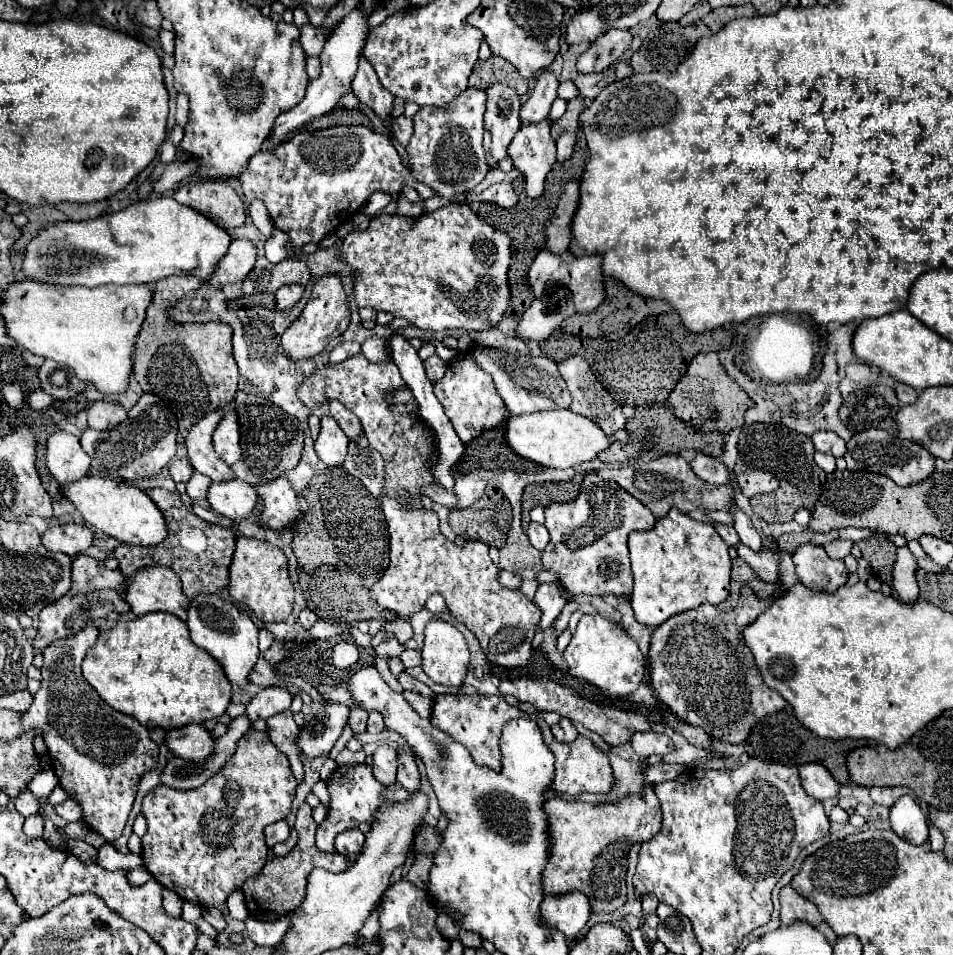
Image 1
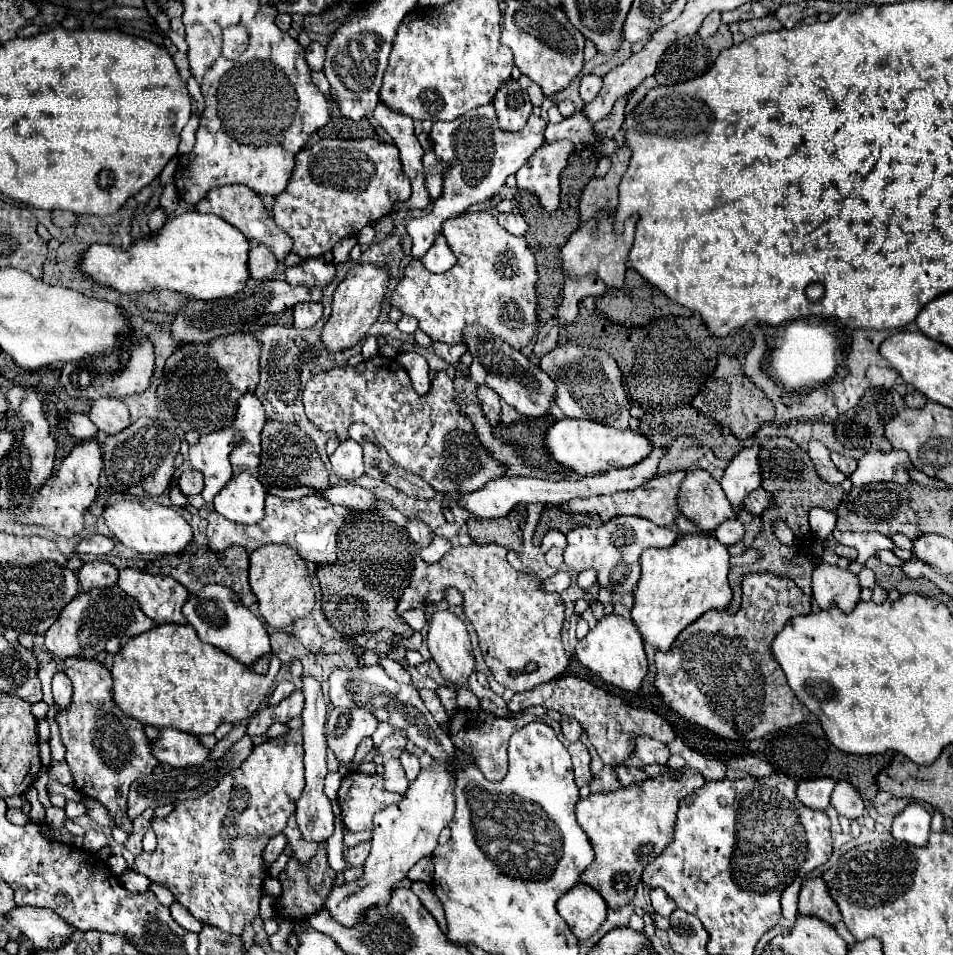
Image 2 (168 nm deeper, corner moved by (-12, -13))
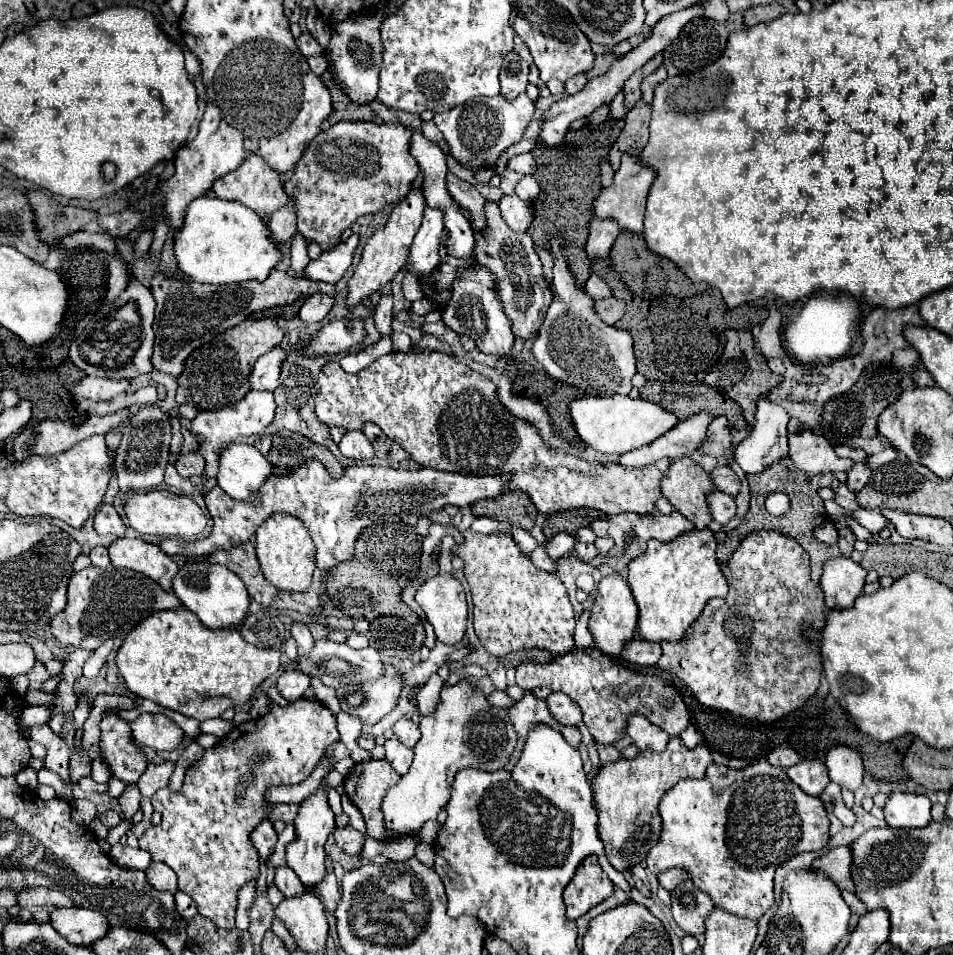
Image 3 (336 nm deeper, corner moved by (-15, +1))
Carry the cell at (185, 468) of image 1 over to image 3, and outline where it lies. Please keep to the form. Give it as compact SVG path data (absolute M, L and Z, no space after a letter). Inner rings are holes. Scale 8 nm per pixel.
M189 452L189 454L181 454L175 462L177 472L183 478L191 478L191 476L201 476L205 472L205 460L201 458L199 452Z

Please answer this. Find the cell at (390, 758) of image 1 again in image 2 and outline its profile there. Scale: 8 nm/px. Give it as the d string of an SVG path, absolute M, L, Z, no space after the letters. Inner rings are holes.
M390 758L384 764L384 788L388 792L396 792L396 794L404 794L408 788L408 780L406 780L404 768L400 766L398 758Z

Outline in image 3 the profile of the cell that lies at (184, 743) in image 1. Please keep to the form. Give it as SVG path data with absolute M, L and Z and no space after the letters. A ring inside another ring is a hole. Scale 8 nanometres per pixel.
M141 714L131 722L133 738L159 752L173 752L181 746L185 732L165 714Z

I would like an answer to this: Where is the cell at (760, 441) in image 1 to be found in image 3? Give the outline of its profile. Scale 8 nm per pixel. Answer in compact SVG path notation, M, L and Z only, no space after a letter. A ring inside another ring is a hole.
M787 456L787 458L781 458L777 464L773 464L771 468L763 470L761 474L753 474L753 476L747 476L749 480L749 488L751 488L751 508L745 516L745 520L739 524L739 528L735 528L733 532L729 532L729 538L725 544L719 544L717 548L717 560L721 564L727 562L727 556L731 556L731 552L735 552L741 544L741 540L749 534L749 532L755 532L755 530L775 530L783 536L789 536L789 538L795 538L799 540L801 548L809 554L811 558L811 579L819 580L821 578L821 568L823 564L829 560L829 558L835 558L839 556L839 548L837 546L827 546L823 542L819 542L815 538L815 528L821 526L825 520L827 520L827 512L823 508L823 500L819 498L817 490L827 486L827 488L839 488L839 480L833 476L833 474L821 474L821 476L811 476L803 470L799 470L793 460ZM771 492L785 492L789 498L791 498L791 510L783 516L773 516L765 510L765 498L771 494Z

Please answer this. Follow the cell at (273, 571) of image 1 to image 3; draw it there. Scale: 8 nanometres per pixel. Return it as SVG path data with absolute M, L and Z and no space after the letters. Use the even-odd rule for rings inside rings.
M287 514L271 516L257 528L255 546L257 546L257 560L261 564L263 576L279 592L307 592L311 588L313 570L315 570L315 546L303 522Z

